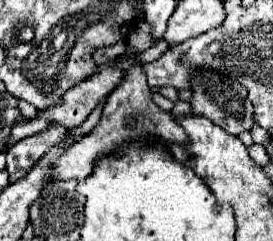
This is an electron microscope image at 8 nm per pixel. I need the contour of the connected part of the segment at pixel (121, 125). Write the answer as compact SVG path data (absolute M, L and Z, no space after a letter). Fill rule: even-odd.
M136 62L128 70L124 70L122 82L106 98L106 106L104 106L102 118L92 128L92 132L86 134L86 136L82 136L78 144L74 144L70 150L66 150L54 162L54 178L58 178L58 180L70 180L70 178L84 180L86 174L92 172L92 162L98 156L110 152L120 142L132 140L132 138L142 136L142 134L152 134L152 136L164 138L166 142L172 142L172 144L184 146L184 148L190 144L190 138L184 132L184 128L176 122L176 116L172 112L166 112L166 110L162 110L160 106L154 104L154 100L152 100L152 88L146 82L146 72L144 72L142 64Z

